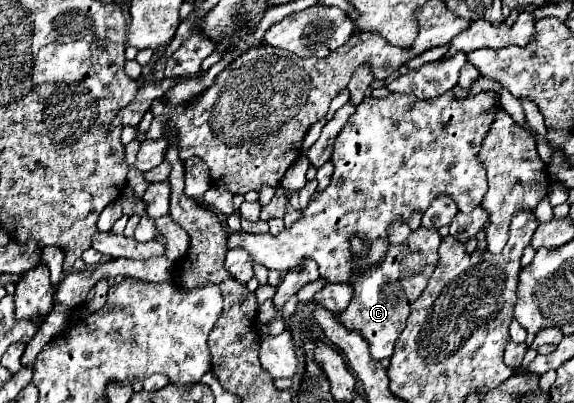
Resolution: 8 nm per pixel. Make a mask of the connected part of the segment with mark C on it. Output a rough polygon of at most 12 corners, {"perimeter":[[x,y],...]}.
{"perimeter":[[419,226],[357,268],[335,318],[393,356],[411,304],[437,266],[441,236]]}

